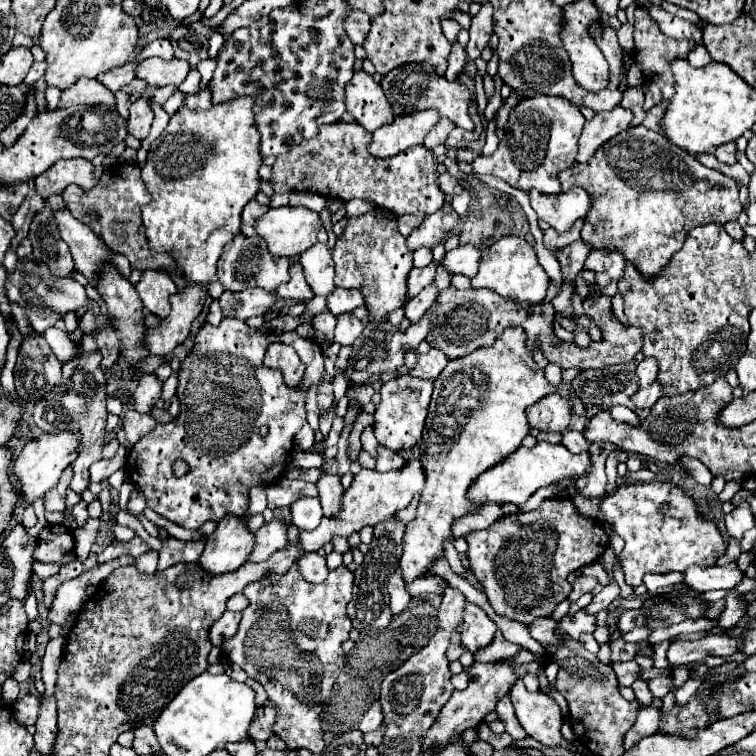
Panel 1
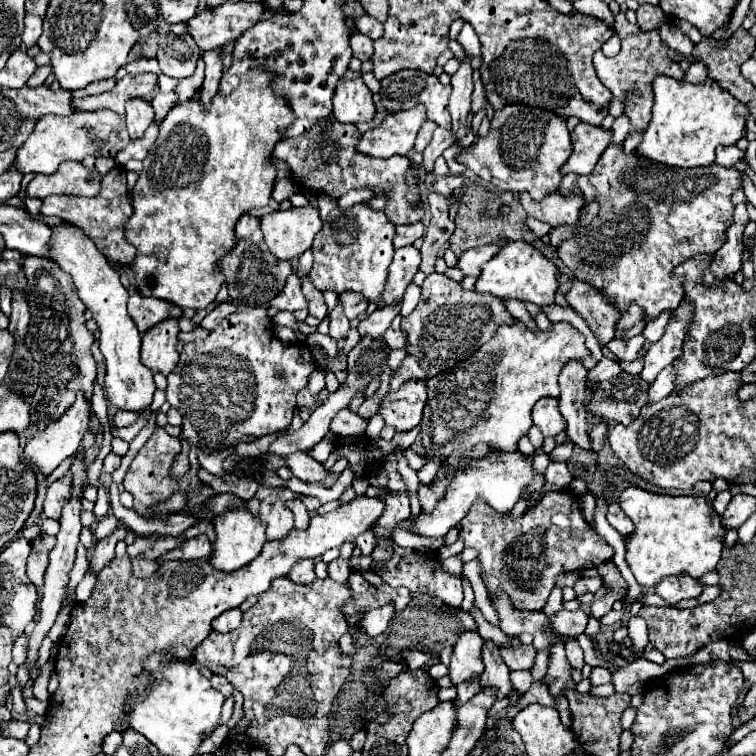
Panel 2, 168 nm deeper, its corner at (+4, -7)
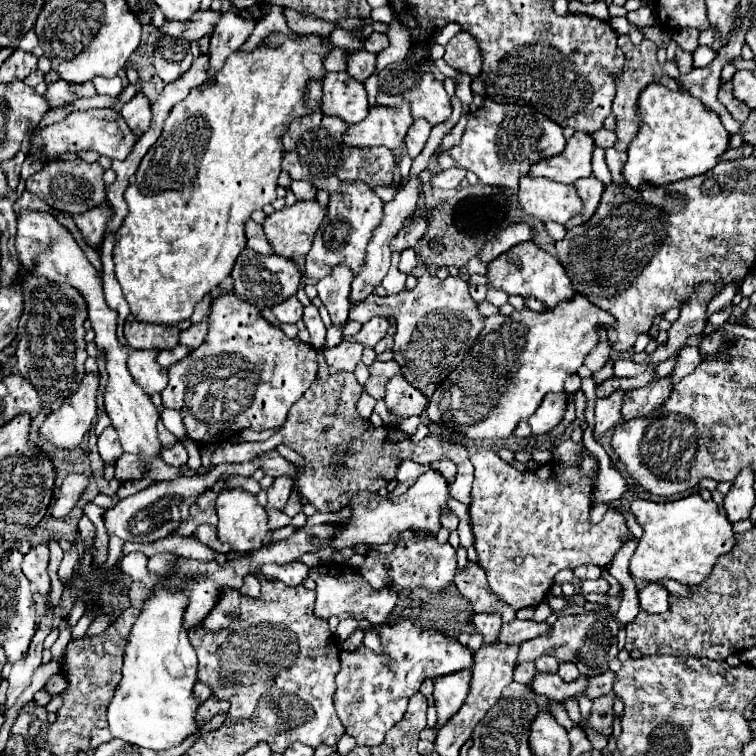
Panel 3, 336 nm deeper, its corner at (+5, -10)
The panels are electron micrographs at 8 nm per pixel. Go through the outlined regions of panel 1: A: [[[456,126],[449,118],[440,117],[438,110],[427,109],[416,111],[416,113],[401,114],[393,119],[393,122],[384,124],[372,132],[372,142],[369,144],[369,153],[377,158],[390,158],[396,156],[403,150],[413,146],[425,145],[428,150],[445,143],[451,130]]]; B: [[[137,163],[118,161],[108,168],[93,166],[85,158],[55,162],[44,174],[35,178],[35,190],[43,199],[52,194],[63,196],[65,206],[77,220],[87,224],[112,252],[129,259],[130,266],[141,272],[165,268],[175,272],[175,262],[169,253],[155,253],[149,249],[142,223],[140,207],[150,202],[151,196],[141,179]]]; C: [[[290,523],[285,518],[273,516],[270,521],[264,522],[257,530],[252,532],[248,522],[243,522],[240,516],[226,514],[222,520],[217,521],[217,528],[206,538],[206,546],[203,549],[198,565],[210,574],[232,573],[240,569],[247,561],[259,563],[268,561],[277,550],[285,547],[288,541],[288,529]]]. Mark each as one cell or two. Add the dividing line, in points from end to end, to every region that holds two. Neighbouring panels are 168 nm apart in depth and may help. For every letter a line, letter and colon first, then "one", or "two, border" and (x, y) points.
A: two, border (440, 117), (424, 135), (423, 144)
B: two, border (103, 168), (92, 188), (84, 189), (76, 184), (70, 184), (61, 194)
C: two, border (254, 533), (255, 541), (248, 560)

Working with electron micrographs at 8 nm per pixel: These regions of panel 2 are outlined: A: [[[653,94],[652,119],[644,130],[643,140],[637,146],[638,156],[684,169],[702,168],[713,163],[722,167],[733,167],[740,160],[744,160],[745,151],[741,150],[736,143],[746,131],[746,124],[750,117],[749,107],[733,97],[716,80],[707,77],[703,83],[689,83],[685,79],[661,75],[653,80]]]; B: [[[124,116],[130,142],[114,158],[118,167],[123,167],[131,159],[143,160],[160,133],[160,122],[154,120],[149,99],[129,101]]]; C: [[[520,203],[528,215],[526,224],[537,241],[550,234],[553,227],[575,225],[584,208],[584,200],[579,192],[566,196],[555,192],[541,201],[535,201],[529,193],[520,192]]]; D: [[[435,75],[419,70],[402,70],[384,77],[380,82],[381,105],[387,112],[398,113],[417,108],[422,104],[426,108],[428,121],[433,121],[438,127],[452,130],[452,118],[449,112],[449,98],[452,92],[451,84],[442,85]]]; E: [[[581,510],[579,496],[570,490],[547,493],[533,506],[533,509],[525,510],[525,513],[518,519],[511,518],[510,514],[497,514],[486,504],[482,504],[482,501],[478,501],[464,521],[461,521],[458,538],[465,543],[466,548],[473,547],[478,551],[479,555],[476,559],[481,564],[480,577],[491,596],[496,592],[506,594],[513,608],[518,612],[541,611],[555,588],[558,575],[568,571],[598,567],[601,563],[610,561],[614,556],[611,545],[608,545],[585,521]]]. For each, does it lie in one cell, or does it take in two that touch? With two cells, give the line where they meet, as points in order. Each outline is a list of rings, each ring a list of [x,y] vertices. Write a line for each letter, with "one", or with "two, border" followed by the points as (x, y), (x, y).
A: two, border (735, 145), (721, 145), (715, 151), (714, 162)
B: two, border (153, 119), (139, 139), (130, 140)
C: two, border (528, 216), (548, 223), (552, 227)
D: one
E: one

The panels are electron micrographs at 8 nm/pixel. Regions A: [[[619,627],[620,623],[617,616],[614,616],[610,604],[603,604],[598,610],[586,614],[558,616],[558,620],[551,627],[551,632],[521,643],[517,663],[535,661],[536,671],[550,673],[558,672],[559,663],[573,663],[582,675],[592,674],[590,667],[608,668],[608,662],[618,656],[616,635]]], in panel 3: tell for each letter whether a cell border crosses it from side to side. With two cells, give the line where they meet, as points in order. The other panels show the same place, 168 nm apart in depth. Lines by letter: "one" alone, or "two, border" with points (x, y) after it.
A: two, border (534, 660), (540, 655), (548, 654), (552, 655), (559, 662)

